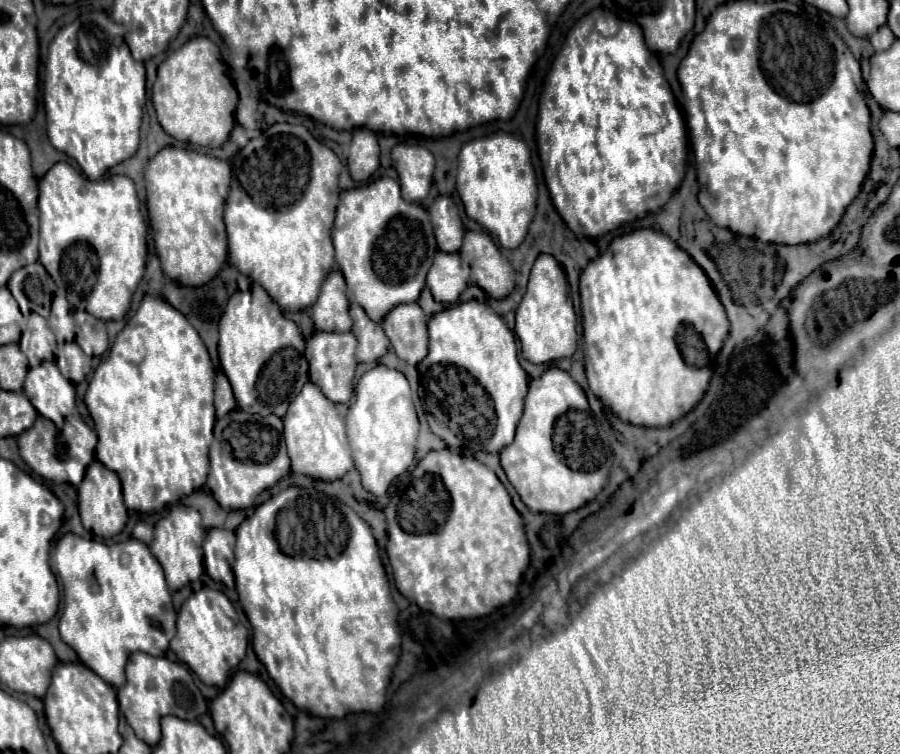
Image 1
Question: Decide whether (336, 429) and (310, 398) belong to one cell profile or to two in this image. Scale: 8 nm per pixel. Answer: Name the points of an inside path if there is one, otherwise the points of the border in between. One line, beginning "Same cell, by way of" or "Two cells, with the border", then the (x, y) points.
Same cell, by way of (330, 418)

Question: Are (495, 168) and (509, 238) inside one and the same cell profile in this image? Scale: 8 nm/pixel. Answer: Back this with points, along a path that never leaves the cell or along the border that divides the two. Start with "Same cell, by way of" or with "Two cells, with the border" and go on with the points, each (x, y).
Same cell, by way of (511, 225)

